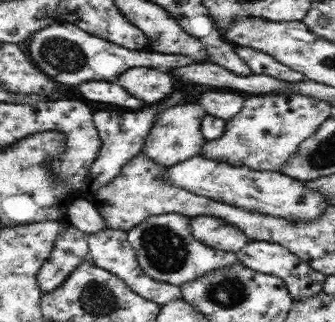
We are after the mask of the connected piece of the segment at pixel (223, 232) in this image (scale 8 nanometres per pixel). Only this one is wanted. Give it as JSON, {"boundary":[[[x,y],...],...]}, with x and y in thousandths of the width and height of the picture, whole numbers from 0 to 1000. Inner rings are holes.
{"boundary":[[[591,668],[570,677],[576,689],[576,727],[588,745],[606,745],[612,758],[672,780],[719,773],[740,758],[734,730],[704,705],[684,705],[669,680],[630,668]]]}

